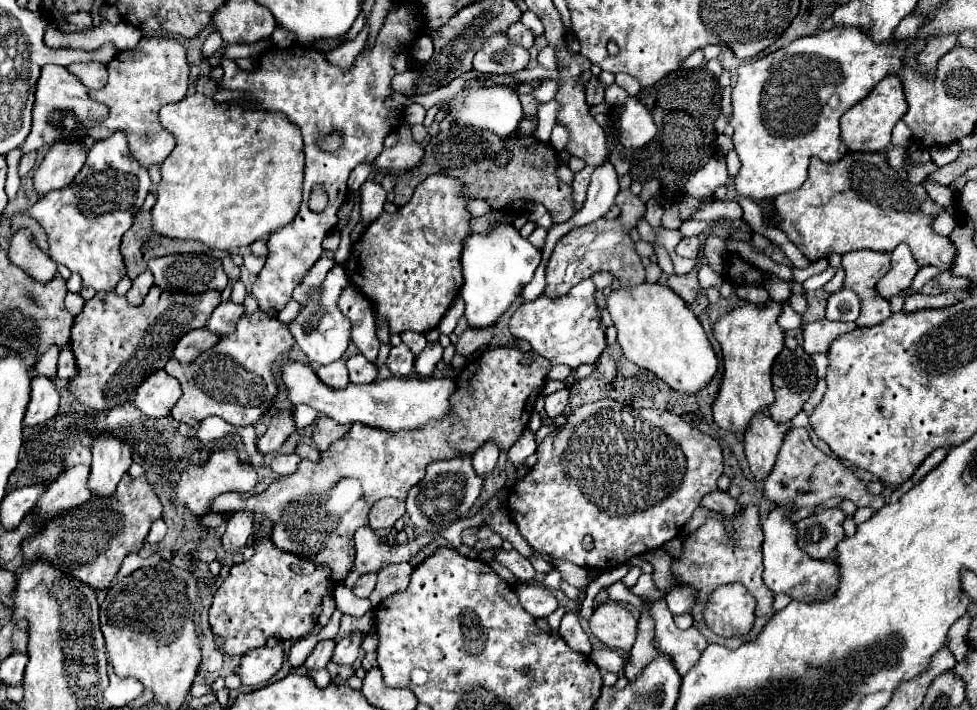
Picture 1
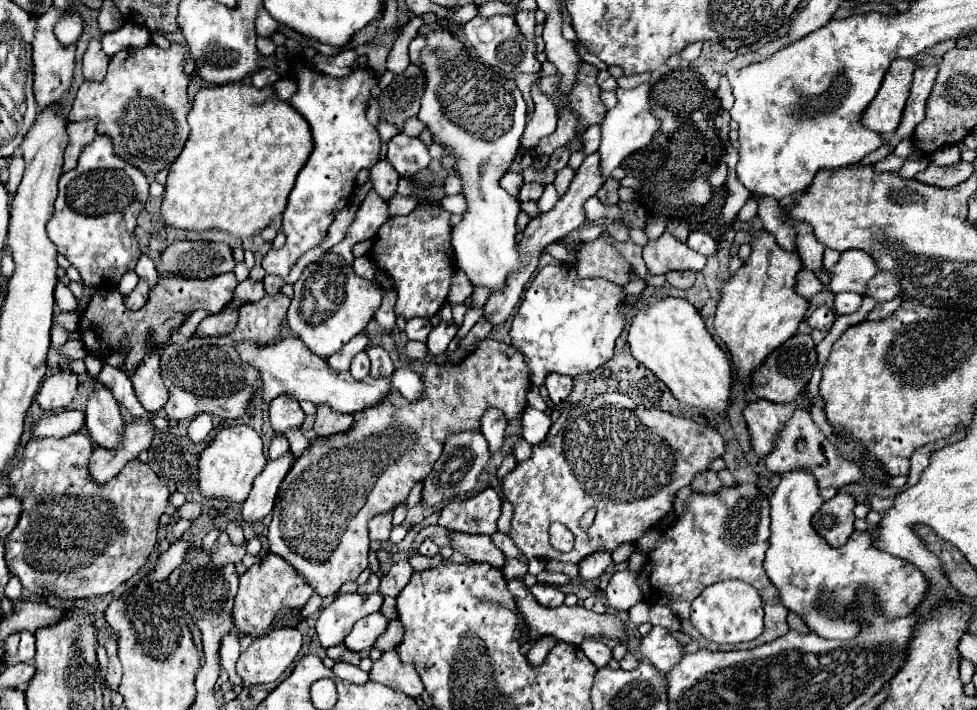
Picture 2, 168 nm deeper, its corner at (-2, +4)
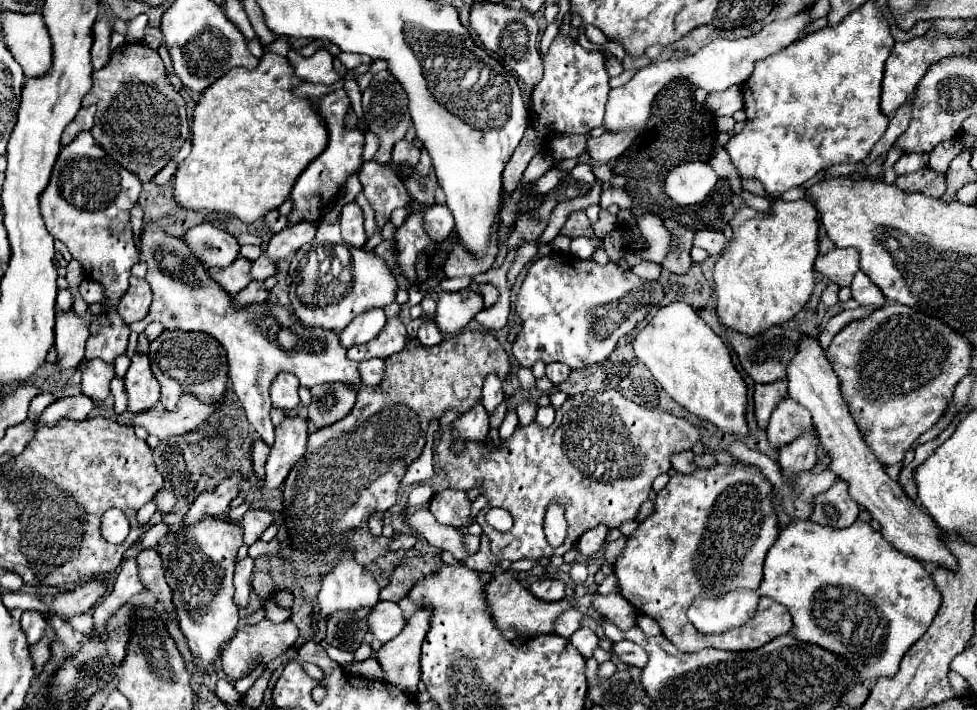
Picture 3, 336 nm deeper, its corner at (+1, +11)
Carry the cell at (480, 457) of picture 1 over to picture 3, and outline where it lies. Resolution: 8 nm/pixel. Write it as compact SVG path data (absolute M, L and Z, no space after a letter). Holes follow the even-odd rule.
M488 377L484 381L484 391L482 391L482 405L488 415L496 411L496 407L502 403L504 393L502 393L502 381L498 377Z

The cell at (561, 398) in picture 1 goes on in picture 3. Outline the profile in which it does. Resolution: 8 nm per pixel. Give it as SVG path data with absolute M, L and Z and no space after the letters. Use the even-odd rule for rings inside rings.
M548 363L546 365L546 377L554 383L554 387L558 387L562 381L566 381L570 373L570 367L564 363Z

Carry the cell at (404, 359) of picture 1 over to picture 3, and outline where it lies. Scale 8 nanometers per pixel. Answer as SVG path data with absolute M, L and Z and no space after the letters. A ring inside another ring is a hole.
M434 321L420 325L420 329L418 329L418 341L422 345L426 345L426 347L432 347L432 345L436 345L436 343L442 341L442 333L436 329Z

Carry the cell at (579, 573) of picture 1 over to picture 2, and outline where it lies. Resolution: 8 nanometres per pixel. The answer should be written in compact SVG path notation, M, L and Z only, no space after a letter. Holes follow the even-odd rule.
M485 488L483 492L467 498L467 500L459 500L459 502L451 502L441 510L439 516L439 524L443 528L449 528L453 532L467 532L467 534L495 534L497 532L497 518L501 512L501 500L499 494L493 488Z

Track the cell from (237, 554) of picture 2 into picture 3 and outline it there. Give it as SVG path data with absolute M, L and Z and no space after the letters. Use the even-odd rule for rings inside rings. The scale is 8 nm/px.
M250 509L250 511L244 515L244 519L240 521L240 527L242 527L242 531L244 531L244 545L250 547L270 523L272 523L272 515L270 515L268 511Z

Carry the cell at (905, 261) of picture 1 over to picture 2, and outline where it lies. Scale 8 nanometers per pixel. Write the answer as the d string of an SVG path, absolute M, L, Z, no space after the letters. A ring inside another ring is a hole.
M877 272L867 284L865 296L871 296L875 302L887 302L899 296L899 292L899 282L895 276L891 276L891 272Z

